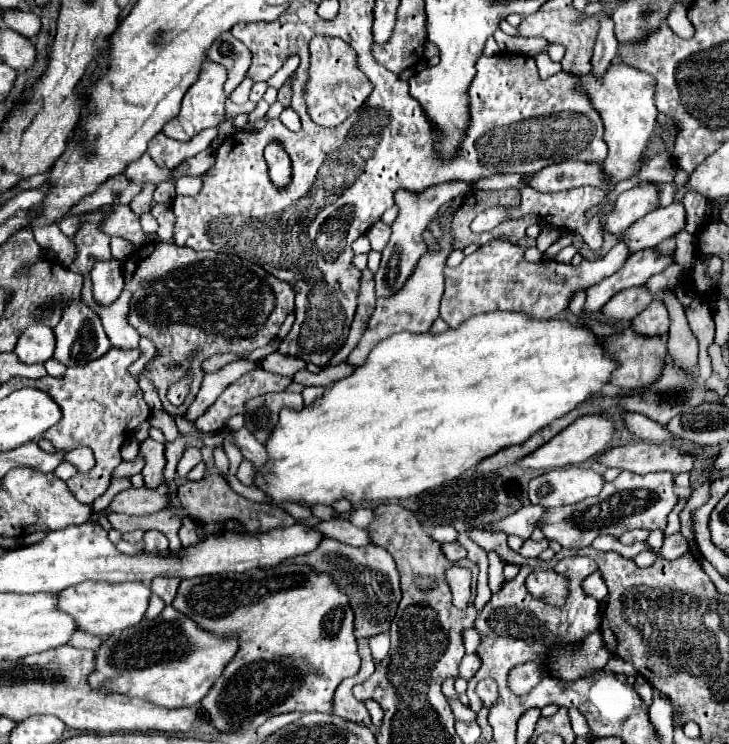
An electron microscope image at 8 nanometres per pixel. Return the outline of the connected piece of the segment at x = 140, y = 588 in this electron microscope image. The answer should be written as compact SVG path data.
M81 582L81 584L61 590L57 596L59 596L57 608L75 620L77 630L99 636L99 638L107 638L111 634L117 634L117 632L141 622L147 606L149 606L151 590L143 582L125 582L125 584Z

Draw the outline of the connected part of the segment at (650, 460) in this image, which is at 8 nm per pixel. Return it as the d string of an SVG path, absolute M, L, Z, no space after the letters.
M633 442L627 446L617 446L603 452L597 458L599 464L607 468L629 470L635 474L649 474L657 470L669 470L673 474L689 472L693 468L693 456L681 454L671 444L649 444Z

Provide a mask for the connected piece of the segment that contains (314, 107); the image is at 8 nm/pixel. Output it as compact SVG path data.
M317 36L315 40L309 42L309 50L311 50L311 66L309 66L309 78L303 86L309 116L315 124L337 126L365 102L373 86L369 84L369 78L363 76L363 72L357 72L357 54L341 38L337 40Z

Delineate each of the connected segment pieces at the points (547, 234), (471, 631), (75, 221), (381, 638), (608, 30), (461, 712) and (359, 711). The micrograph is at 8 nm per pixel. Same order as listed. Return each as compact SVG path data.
M545 228L545 230L537 236L537 248L539 248L539 252L545 252L557 238L559 238L559 232L557 232L555 228Z
M467 628L461 636L463 636L465 654L473 654L477 650L477 644L481 642L481 636L477 636L477 630L475 628Z
M77 214L77 216L67 216L65 220L61 220L61 224L59 224L59 228L61 228L61 232L67 236L67 238L73 238L75 234L77 234L77 230L79 230L79 224L81 224L81 218L83 218L85 214Z
M377 634L369 640L373 660L383 660L383 656L389 652L389 636L387 634Z
M605 16L599 20L599 34L597 34L597 44L595 44L595 52L593 52L593 74L601 76L601 72L605 72L605 68L609 68L611 60L615 58L619 48L619 42L615 38L615 22L611 16Z
M447 698L447 702L449 702L449 706L451 706L451 710L453 710L453 714L455 714L457 720L465 720L465 722L475 720L475 712L471 708L467 708L465 704L461 704L461 700Z
M345 678L339 688L337 688L337 696L335 696L335 702L333 702L333 708L335 708L335 714L341 716L343 720L349 720L349 722L355 722L355 724L361 724L361 726L367 726L371 728L371 716L365 708L363 702L359 702L353 692L353 678Z

